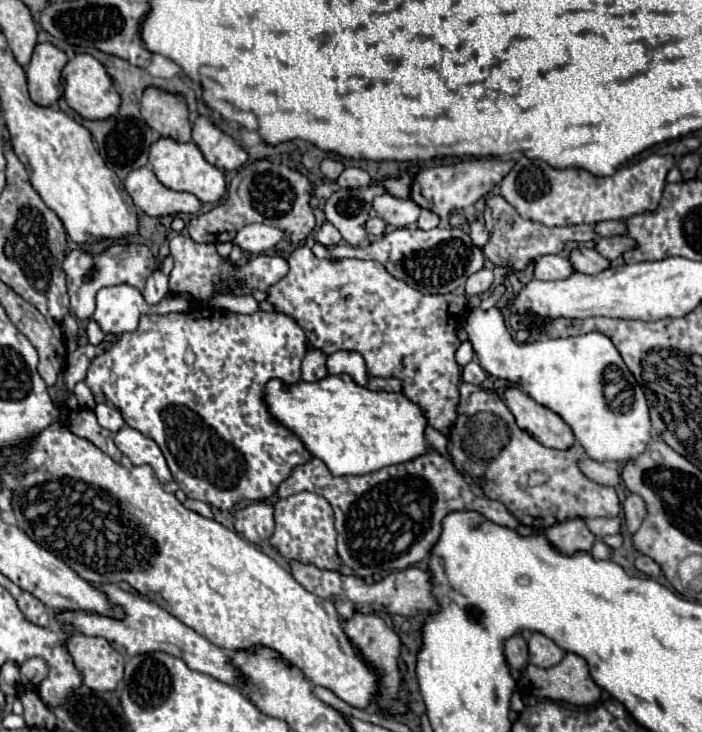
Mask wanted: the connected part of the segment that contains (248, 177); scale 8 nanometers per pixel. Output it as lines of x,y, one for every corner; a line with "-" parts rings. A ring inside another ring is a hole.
256,160
238,170
228,188
228,200
214,210
200,214
190,220
188,232
194,242
214,244
214,240
226,240
230,234
238,232
246,224
262,222
284,230
286,238
294,244
302,244
314,230
316,218
310,208
312,186
306,176
290,170
284,164
274,164
270,160

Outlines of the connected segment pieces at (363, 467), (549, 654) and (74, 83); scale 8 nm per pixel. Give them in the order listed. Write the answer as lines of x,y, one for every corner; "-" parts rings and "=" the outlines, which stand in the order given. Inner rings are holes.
348,374
326,376
318,382
298,382
296,386
284,386
280,380
270,380
266,384
266,404
272,416
290,428
310,454
320,458
334,476
364,476
386,466
410,462
430,450
430,444
424,438
428,418
424,418
424,410
420,410
416,402
408,400
402,392
372,392
358,386
=
532,632
528,636
528,648
530,648
528,662
534,666
540,666
540,668
556,666
566,654
560,646
556,646
556,642
552,642
548,636
544,636
540,632
=
90,54
74,56
62,70
64,74
64,98
72,110
76,110
86,120
104,120
120,110
120,96
112,88
112,78
106,74
104,66

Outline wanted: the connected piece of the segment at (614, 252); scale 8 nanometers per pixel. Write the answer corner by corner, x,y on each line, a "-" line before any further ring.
612,236
612,238
602,238
600,242
596,242
596,250
606,256
608,260
618,260
622,258
624,252
636,248
636,240
632,240
630,236

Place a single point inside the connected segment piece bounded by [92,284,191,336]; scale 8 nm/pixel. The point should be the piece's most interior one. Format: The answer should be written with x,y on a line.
118,308

